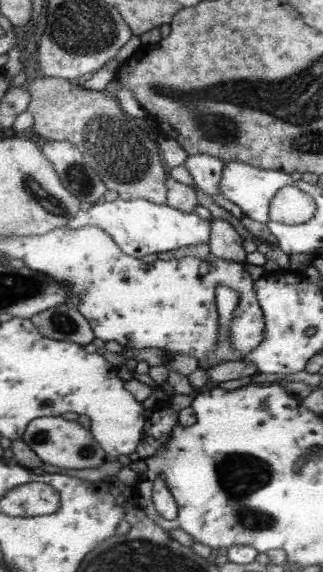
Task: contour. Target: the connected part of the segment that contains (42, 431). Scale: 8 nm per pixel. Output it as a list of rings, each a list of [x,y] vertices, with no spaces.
[[[62,417],[36,418],[29,421],[21,438],[25,444],[47,464],[61,468],[99,468],[109,460],[101,445],[93,438],[91,430]]]

